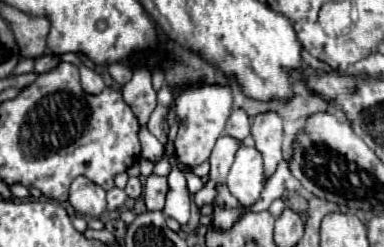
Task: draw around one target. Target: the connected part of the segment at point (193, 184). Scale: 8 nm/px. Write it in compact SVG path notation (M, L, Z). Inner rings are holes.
M177 158L177 164L181 166L181 170L185 172L185 178L187 178L187 188L189 188L189 192L191 194L195 194L195 192L199 192L201 188L203 188L203 180L201 178L197 178L195 174L191 174L191 172L187 172L187 168L183 166L183 164Z

